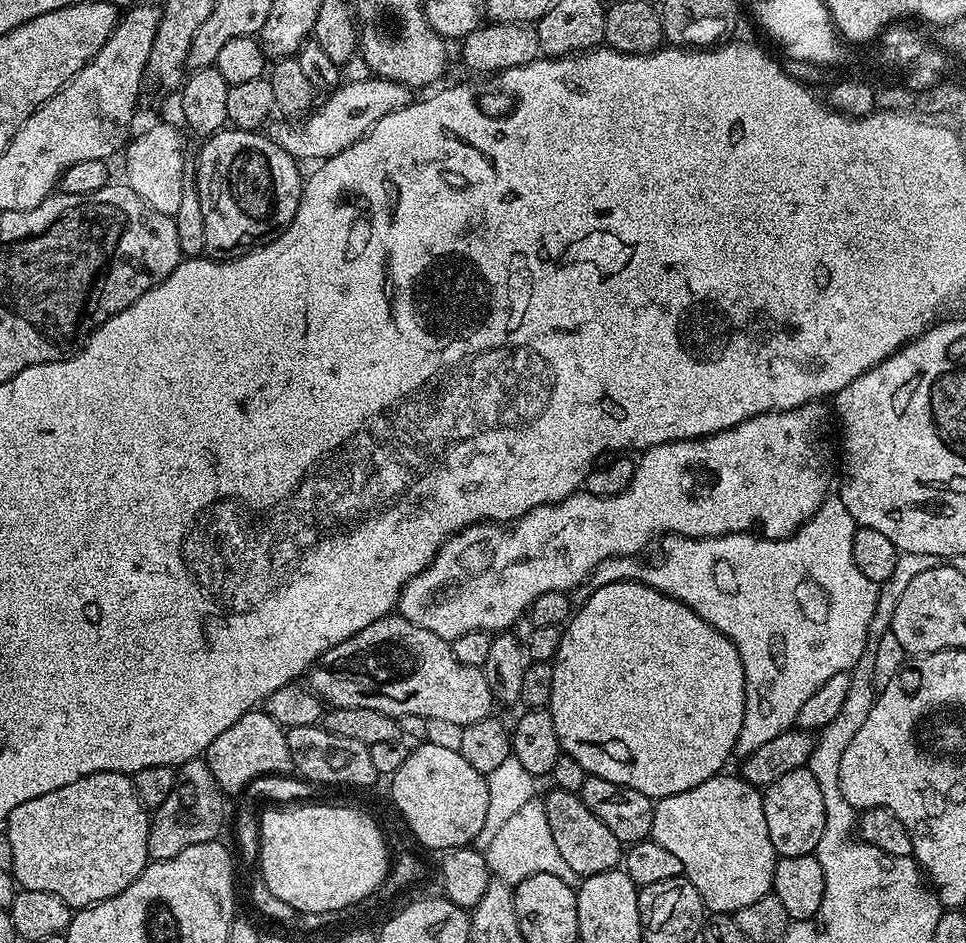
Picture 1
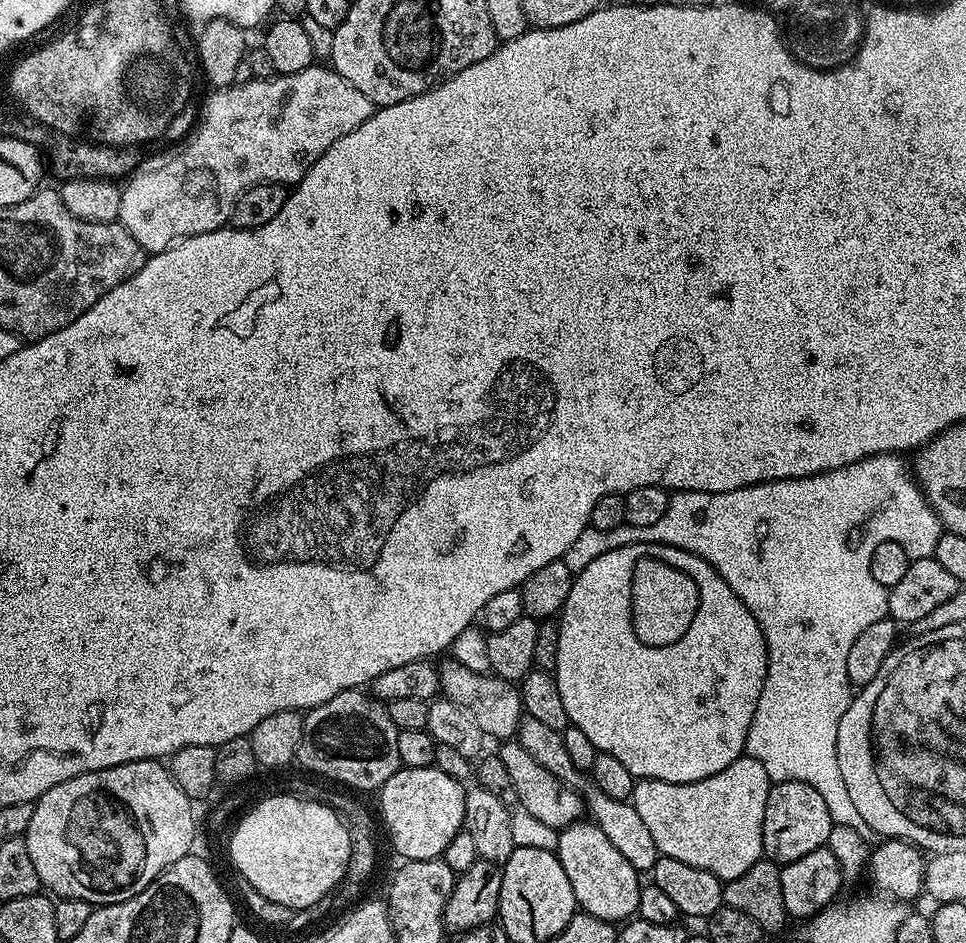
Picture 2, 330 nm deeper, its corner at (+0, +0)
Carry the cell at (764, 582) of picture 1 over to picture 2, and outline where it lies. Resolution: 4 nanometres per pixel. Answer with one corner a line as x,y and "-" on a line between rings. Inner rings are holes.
880,452
877,456
867,456
845,468
819,472
817,476
803,476
793,480
766,480
763,484
751,484
729,492
678,492
669,495
666,514
662,514
661,520
654,522
654,526
635,528
624,523
621,528
614,530
598,530
589,526
582,530
582,534
578,534
578,538
574,538
570,550
566,550
566,554
562,558
566,562
566,566
570,566
570,570
575,574
586,570
586,566
590,566
590,562
594,562
594,558
598,558
598,554
606,554
615,548
621,548
627,544
665,544
674,546
678,550
686,550
690,554
701,556
703,560
710,562
710,566
714,566
714,570
718,570
718,574
726,582
726,586
730,586
730,590
734,590
734,594
738,594
738,598
742,598
746,610
750,610
750,614
754,614
764,635
768,651
766,678
762,686
762,694
758,698
758,706
754,710
754,718
750,722
748,737
744,743
745,753
754,757
758,762
762,762
762,766
766,766
766,774
772,784
806,782
810,786
814,786
814,790
818,790
818,794
822,794
822,798
826,798
826,810
830,810
833,825
859,832
865,842
871,841
874,833
871,828
866,826
862,814
858,814
854,802
850,802
850,790
846,790
844,768
838,758
836,743
838,734
842,731
840,719
848,712
850,685
846,674
846,658
850,655
850,646
854,646
858,634
862,634
862,630
866,630
866,626
874,626
874,622
888,616
888,589
883,588
874,579
874,574
870,574
870,558
874,554
874,546
878,546
882,542
898,542
905,546
913,546
912,544
935,546
938,538
942,535
942,525
936,512
925,500
924,492
916,483
916,477
909,461
907,464
904,460
907,459
903,455

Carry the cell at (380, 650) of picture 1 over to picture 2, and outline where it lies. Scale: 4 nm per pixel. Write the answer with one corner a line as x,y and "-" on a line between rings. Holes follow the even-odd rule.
451,658
445,660
445,664
439,665
443,699
458,702
458,706
466,706
466,710
470,710
474,718
478,718
478,726
485,737
492,739
493,736
496,742
507,742
513,739
525,715
524,704
520,701
519,687
500,679
495,674
468,670
466,666

